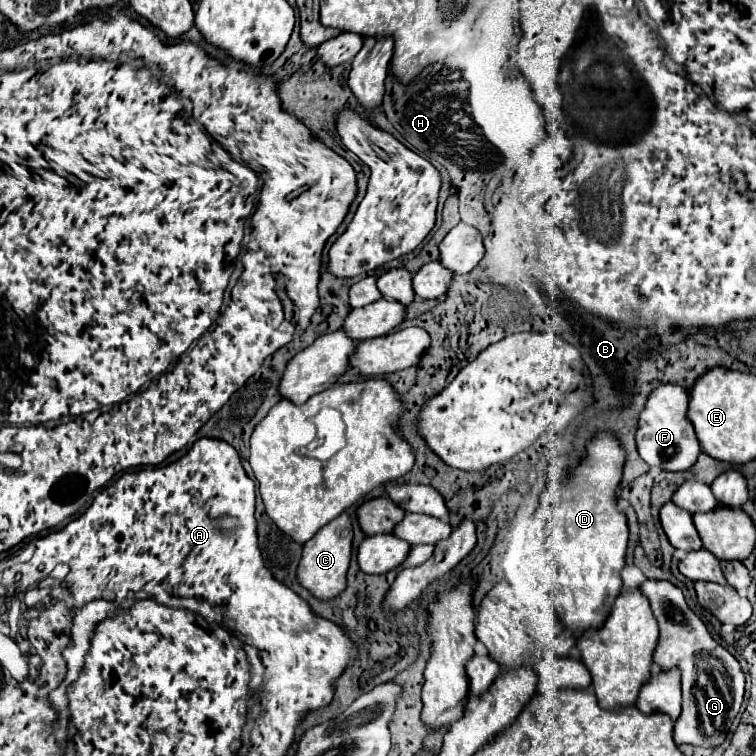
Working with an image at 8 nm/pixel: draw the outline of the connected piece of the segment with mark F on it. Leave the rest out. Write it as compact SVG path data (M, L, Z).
M665 384L651 392L647 406L641 412L637 430L637 450L639 456L649 466L661 468L665 472L679 472L689 470L697 462L697 456L701 454L701 444L687 418L687 410L689 410L689 394L681 386Z

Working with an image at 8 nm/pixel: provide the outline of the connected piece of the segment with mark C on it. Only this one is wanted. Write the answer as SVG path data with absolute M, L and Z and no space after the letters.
M343 512L327 526L323 526L311 540L303 546L303 558L299 562L299 582L309 588L317 598L333 598L345 590L345 578L353 554L353 526L351 516Z

